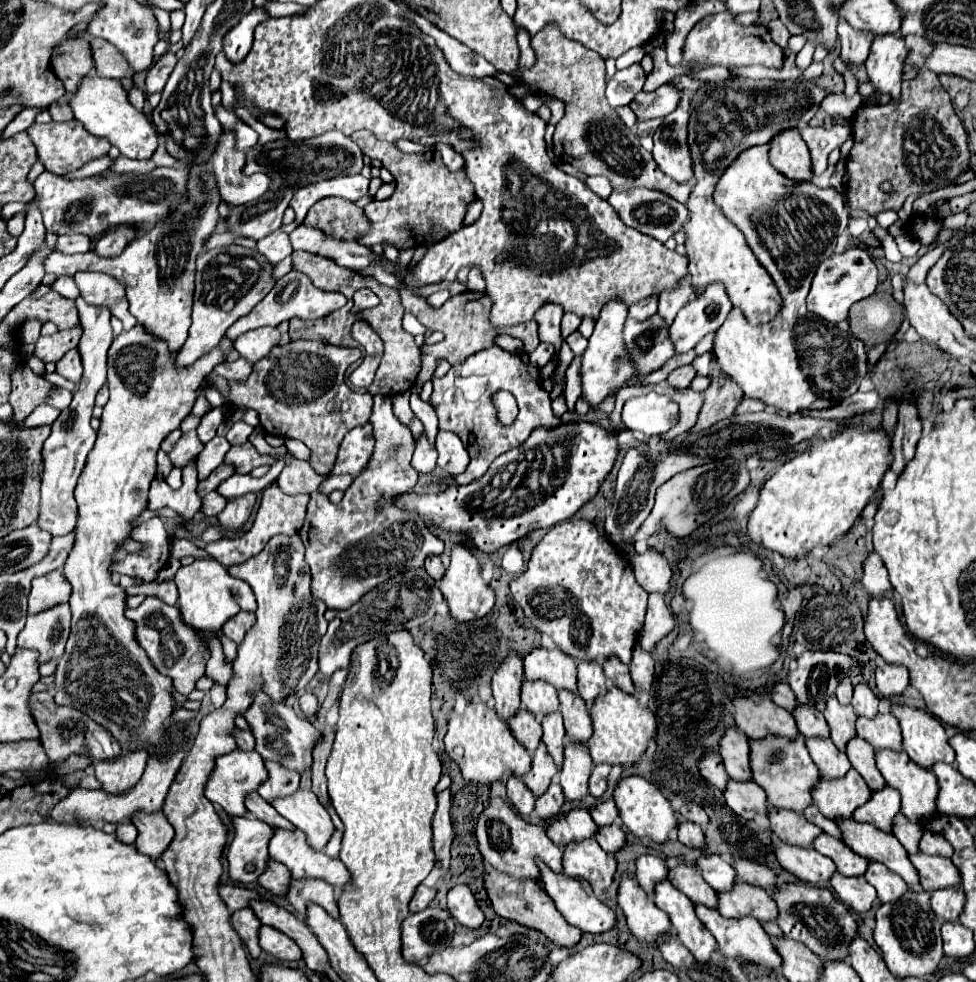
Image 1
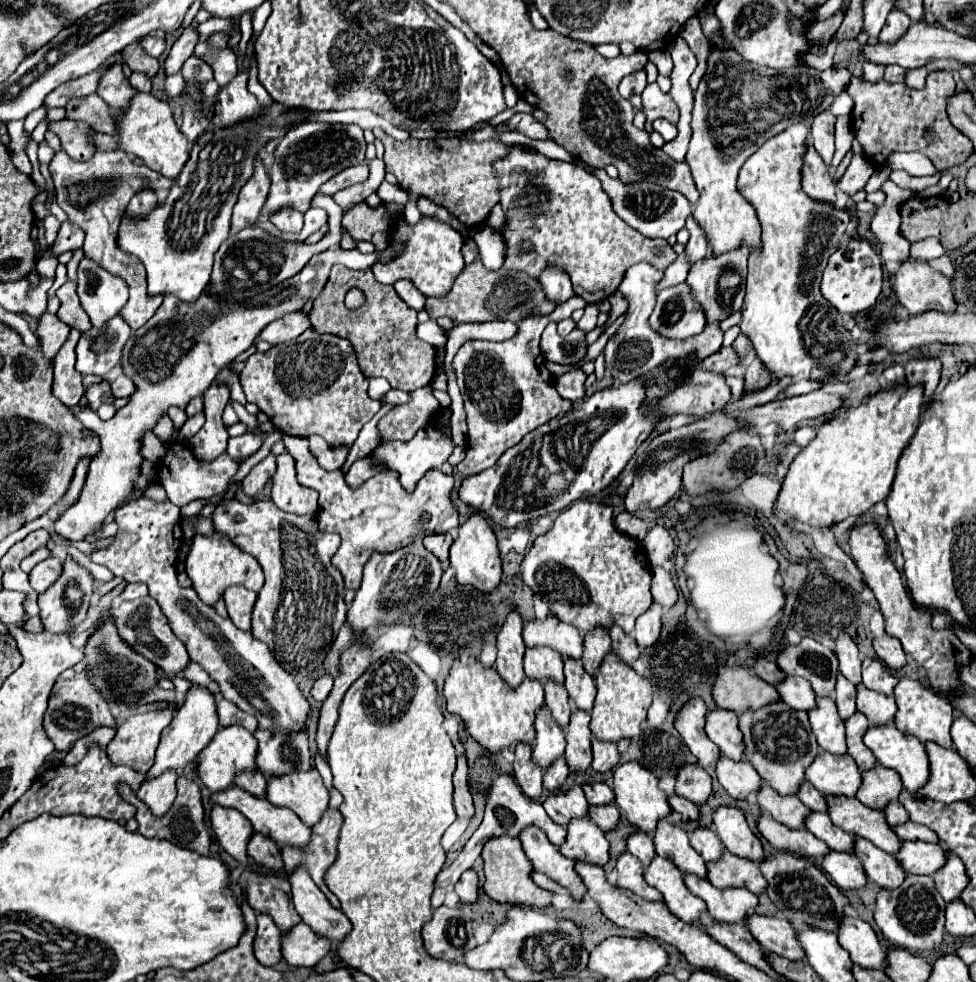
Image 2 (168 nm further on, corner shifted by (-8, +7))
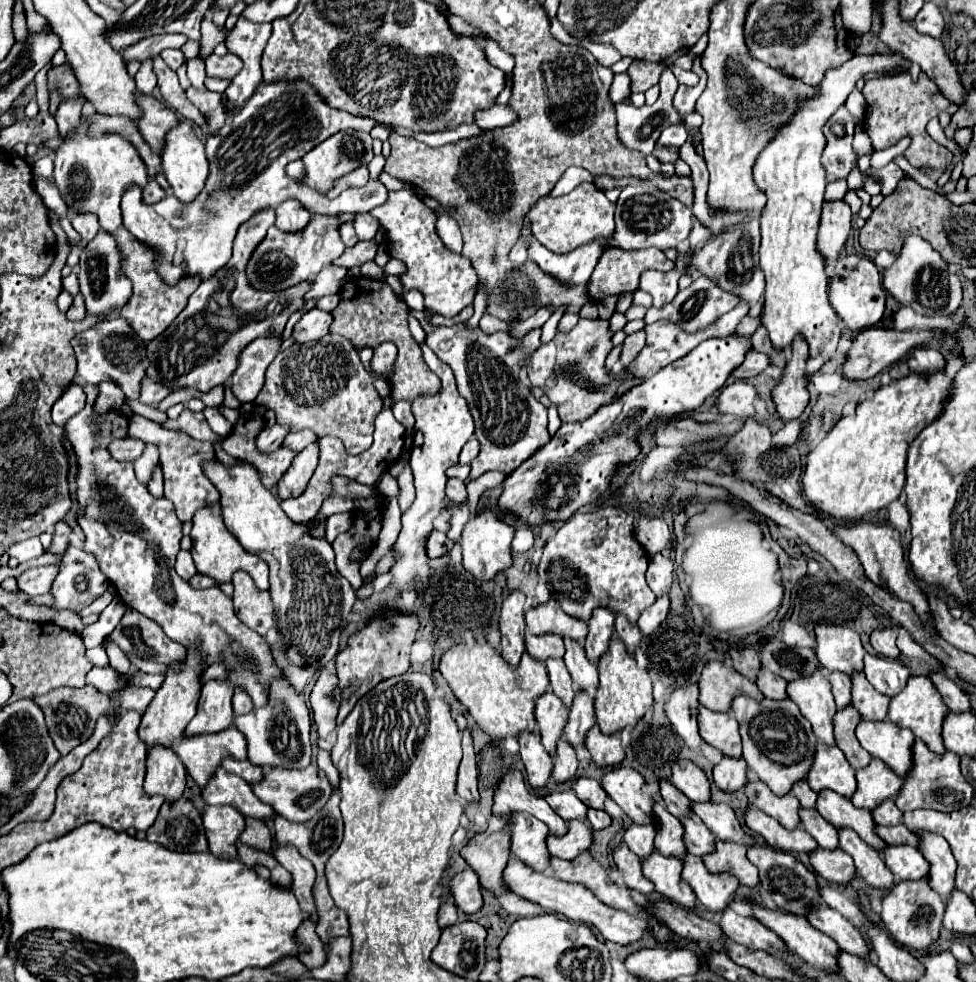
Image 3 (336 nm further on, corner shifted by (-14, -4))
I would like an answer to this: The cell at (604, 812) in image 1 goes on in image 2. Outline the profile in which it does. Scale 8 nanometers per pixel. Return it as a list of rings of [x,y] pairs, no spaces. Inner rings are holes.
[[[594,782],[594,784],[584,784],[584,794],[588,804],[608,804],[614,800],[614,792],[606,782]]]

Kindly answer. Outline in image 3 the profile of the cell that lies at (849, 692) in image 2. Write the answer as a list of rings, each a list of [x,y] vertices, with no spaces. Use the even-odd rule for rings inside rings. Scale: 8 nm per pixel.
[[[834,671],[834,673],[830,673],[830,683],[832,683],[832,693],[834,693],[838,709],[842,711],[842,707],[852,705],[852,699],[850,699],[850,691],[852,691],[850,675]]]

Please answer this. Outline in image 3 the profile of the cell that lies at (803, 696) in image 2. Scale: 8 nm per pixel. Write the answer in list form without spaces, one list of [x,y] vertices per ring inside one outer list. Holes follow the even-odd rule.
[[[762,669],[760,675],[758,675],[756,685],[758,685],[758,689],[764,693],[764,697],[768,697],[768,699],[774,699],[774,701],[788,699],[788,693],[786,693],[788,681],[782,679],[780,675],[774,675],[774,673]]]

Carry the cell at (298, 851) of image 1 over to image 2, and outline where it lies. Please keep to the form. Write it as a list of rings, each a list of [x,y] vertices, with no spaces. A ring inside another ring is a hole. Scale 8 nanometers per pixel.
[[[236,784],[228,786],[226,790],[220,790],[220,792],[212,794],[212,802],[220,804],[220,806],[228,806],[228,808],[240,810],[252,822],[252,826],[254,826],[256,832],[264,832],[264,836],[272,838],[278,846],[280,844],[292,844],[292,846],[304,846],[304,844],[308,844],[308,832],[310,832],[310,828],[306,824],[302,824],[302,820],[298,816],[294,816],[288,808],[274,806],[268,800],[252,796],[250,792],[238,788]]]

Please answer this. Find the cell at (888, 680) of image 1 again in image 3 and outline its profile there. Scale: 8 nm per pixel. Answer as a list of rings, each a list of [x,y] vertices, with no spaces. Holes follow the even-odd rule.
[[[876,629],[870,635],[870,643],[876,649],[878,655],[882,657],[890,657],[890,659],[898,659],[900,657],[900,649],[896,647],[896,631],[892,629]]]

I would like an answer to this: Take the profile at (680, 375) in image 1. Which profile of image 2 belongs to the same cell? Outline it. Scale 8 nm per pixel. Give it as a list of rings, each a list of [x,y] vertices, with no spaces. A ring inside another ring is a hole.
[[[730,346],[730,348],[720,348],[716,354],[704,358],[700,362],[700,368],[702,370],[710,370],[710,372],[718,372],[718,374],[724,374],[730,366],[738,364],[738,354],[736,350]]]

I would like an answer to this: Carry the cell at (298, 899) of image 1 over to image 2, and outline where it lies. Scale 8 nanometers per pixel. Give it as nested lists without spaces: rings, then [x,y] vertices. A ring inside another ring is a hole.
[[[328,806],[320,822],[312,826],[312,836],[306,848],[282,846],[282,860],[286,874],[292,874],[292,868],[304,864],[316,886],[326,894],[326,898],[334,908],[340,908],[340,902],[324,884],[324,872],[328,870],[328,864],[336,860],[336,836],[340,832],[340,824],[342,824],[340,812]]]

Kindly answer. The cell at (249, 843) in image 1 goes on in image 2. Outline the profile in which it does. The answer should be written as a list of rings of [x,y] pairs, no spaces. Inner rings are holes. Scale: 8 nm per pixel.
[[[214,806],[210,812],[210,822],[216,840],[220,846],[238,862],[248,864],[248,836],[252,836],[254,828],[244,820],[244,814],[236,812],[234,808],[224,808],[224,806]]]

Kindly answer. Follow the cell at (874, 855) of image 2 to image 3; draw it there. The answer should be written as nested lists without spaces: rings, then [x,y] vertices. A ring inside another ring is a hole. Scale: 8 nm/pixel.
[[[840,829],[840,849],[850,853],[856,865],[856,871],[870,887],[876,889],[892,889],[894,887],[894,875],[886,867],[882,855],[866,845],[854,831]]]

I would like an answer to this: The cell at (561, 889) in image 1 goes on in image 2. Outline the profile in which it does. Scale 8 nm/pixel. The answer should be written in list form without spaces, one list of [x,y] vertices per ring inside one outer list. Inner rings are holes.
[[[536,826],[524,828],[518,838],[520,838],[522,850],[524,850],[526,858],[532,862],[532,866],[538,872],[544,872],[546,876],[552,876],[552,880],[556,880],[558,884],[564,884],[564,888],[568,888],[572,892],[574,900],[580,902],[584,896],[584,884],[580,884],[580,878],[576,876],[576,872],[572,868],[574,862],[568,860],[566,856],[562,856],[558,852],[558,848]]]

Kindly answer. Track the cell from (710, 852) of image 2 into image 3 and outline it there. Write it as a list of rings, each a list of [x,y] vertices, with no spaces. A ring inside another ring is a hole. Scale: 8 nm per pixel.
[[[692,813],[682,817],[682,825],[684,825],[684,843],[688,853],[692,855],[706,855],[710,851],[714,851],[716,847],[716,837],[710,833],[710,829],[704,827],[704,823],[696,823],[692,819]]]

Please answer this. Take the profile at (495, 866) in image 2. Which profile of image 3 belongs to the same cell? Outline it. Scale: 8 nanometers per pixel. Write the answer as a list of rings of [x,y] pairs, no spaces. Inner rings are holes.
[[[492,833],[492,835],[476,835],[464,849],[462,857],[468,865],[478,873],[480,885],[494,893],[506,891],[502,885],[502,871],[506,869],[506,859],[510,859],[510,835],[508,833]]]

